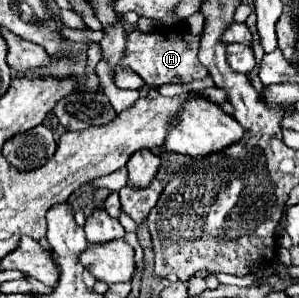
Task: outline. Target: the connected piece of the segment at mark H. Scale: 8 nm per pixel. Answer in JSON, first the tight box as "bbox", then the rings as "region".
{"bbox":[123,27,207,87],"region":[[[183,27],[181,33],[177,33],[175,29],[159,29],[155,33],[141,33],[139,29],[135,29],[127,35],[127,51],[123,65],[133,69],[139,77],[143,77],[147,85],[155,87],[161,87],[165,83],[183,85],[195,79],[203,79],[207,75],[207,69],[197,61],[197,49],[199,49],[199,37],[189,35],[189,31]]]}

